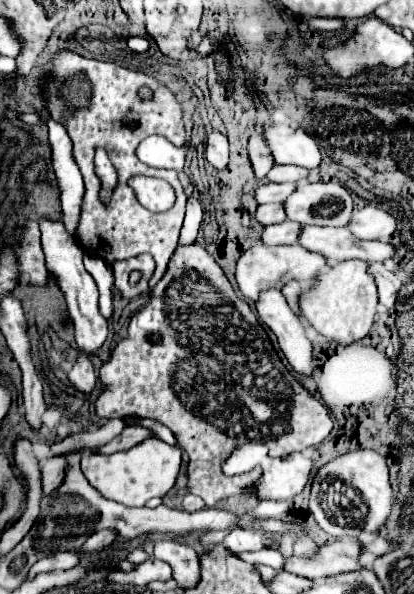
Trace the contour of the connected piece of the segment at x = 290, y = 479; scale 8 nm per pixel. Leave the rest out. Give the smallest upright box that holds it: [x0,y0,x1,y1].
[257,452,313,500]

